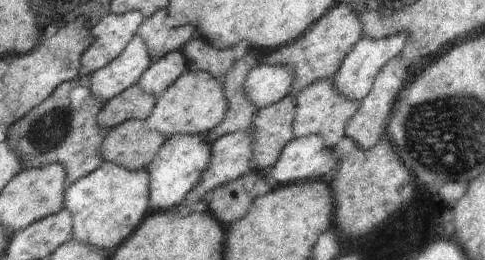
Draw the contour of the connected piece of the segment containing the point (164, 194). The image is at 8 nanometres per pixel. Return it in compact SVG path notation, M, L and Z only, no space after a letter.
M171 135L163 143L153 162L145 168L150 176L151 209L153 212L163 213L169 209L178 209L190 192L202 182L202 176L210 167L213 151L212 143L207 143L205 135Z

